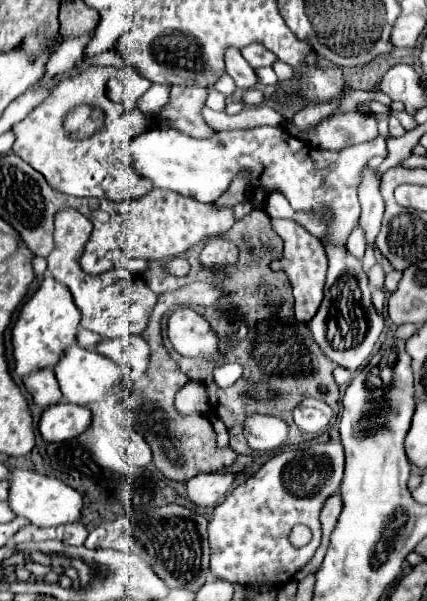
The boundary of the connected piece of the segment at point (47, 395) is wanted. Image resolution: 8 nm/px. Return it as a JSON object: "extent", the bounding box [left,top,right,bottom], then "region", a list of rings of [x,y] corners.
{"extent":[23,368,61,408],"region":[[[41,368],[31,372],[29,376],[23,378],[23,384],[27,392],[33,396],[33,402],[41,408],[57,404],[61,400],[61,392],[59,392],[59,384],[55,382],[53,368]]]}

